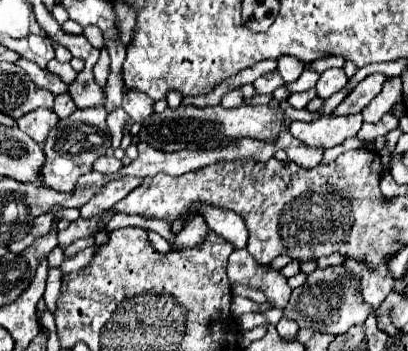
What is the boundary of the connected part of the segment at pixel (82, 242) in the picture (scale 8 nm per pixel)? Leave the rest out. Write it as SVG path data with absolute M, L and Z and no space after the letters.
M92 233L92 235L86 237L86 239L78 239L78 241L74 241L74 243L64 251L64 255L66 255L66 257L72 257L72 255L76 255L78 251L82 251L84 247L94 245L94 237L96 237L96 233Z

